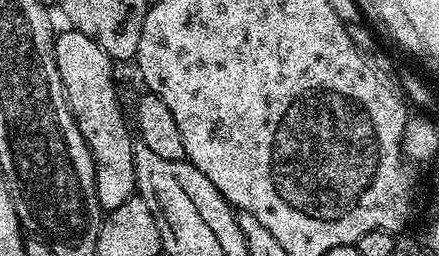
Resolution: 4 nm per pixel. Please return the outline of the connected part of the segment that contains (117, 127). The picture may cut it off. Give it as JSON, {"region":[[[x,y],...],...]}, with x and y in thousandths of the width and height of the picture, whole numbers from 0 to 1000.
{"region":[[[153,105],[146,109],[146,129],[139,125],[128,141],[125,152],[125,242],[130,246],[130,277],[134,281],[134,305],[144,328],[144,352],[153,359],[153,414],[159,418],[164,449],[171,457],[171,477],[175,496],[185,512],[185,527],[194,547],[198,547],[198,570],[207,594],[207,617],[216,641],[216,742],[221,746],[221,777],[226,781],[226,805],[232,809],[237,824],[251,824],[276,809],[276,793],[285,793],[285,777],[310,766],[312,742],[308,734],[308,656],[303,652],[303,590],[308,586],[308,566],[303,563],[303,520],[289,508],[289,457],[280,445],[280,410],[271,398],[271,371],[262,355],[262,285],[253,273],[253,254],[257,258],[257,227],[248,219],[246,207],[230,188],[223,168],[212,152],[203,152],[203,137],[194,137],[185,121]]]}

